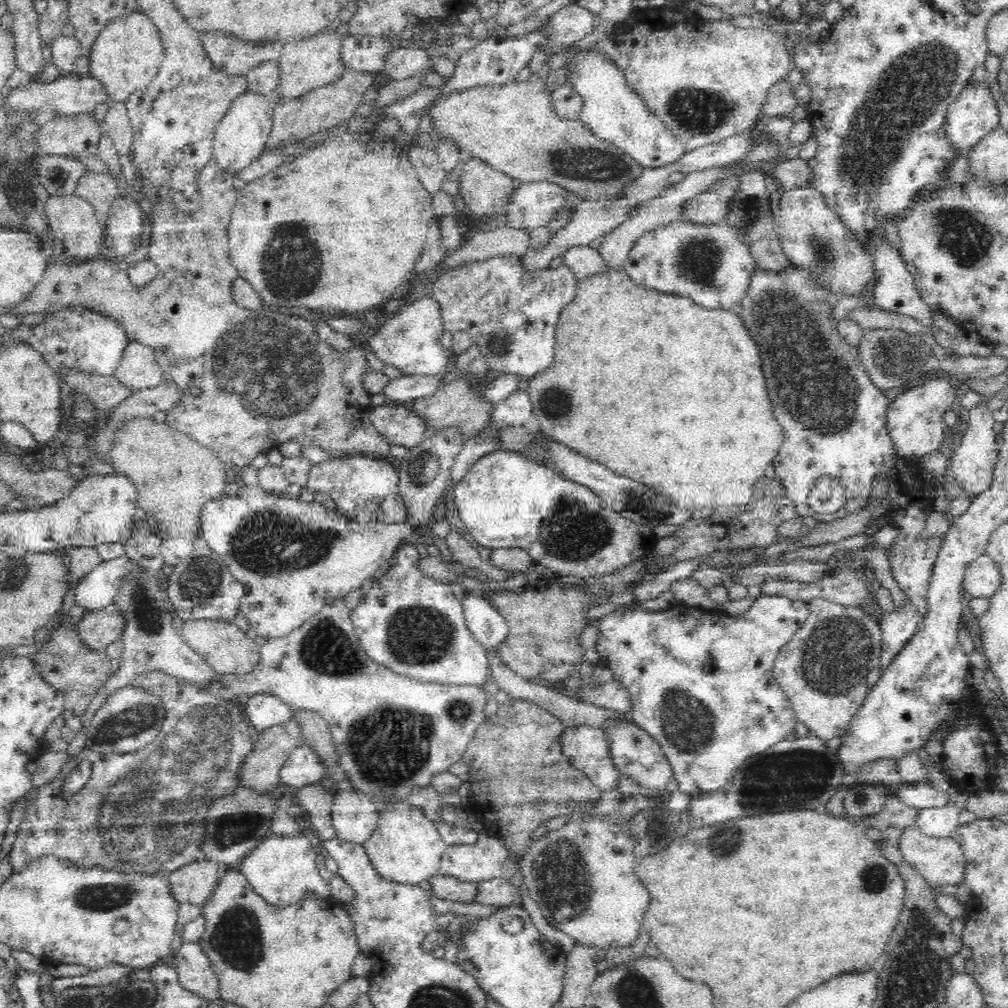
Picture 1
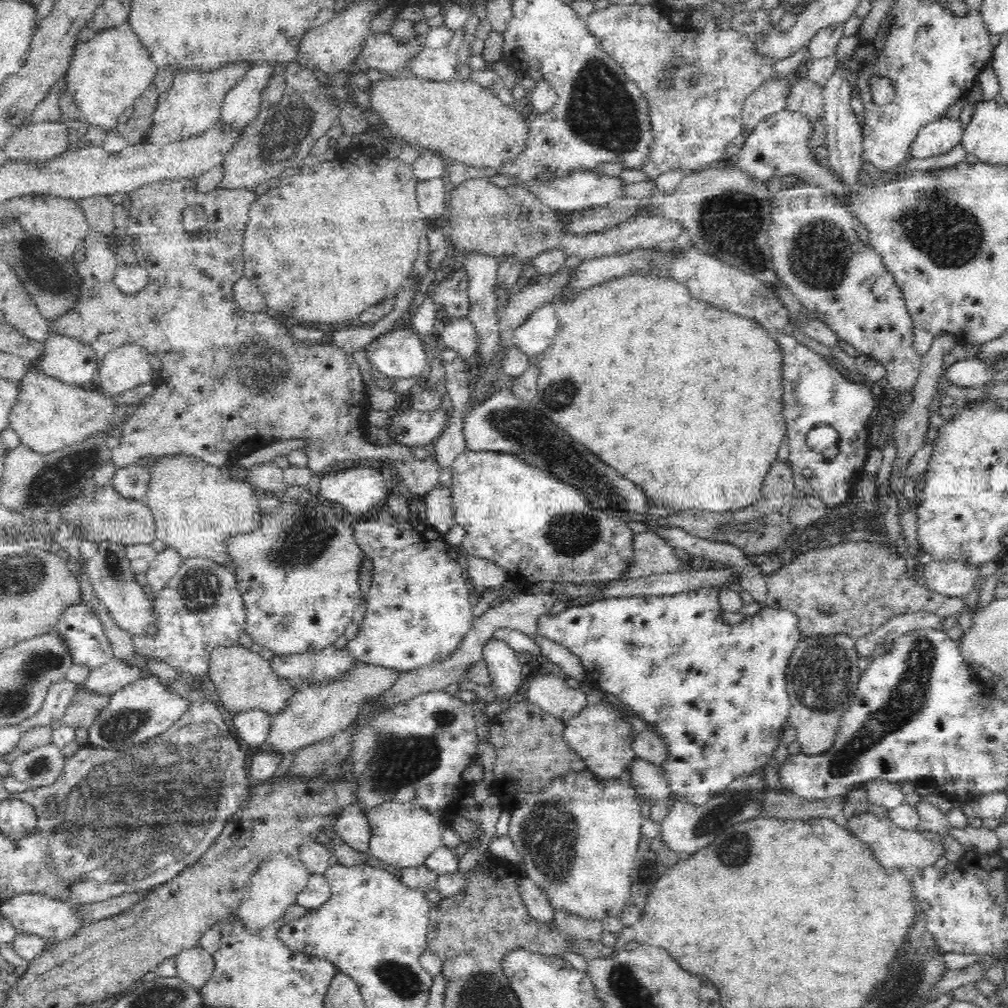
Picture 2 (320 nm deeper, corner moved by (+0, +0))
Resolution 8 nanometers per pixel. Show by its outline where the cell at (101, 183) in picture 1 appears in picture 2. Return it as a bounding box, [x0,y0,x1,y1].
[77,195,117,235]

